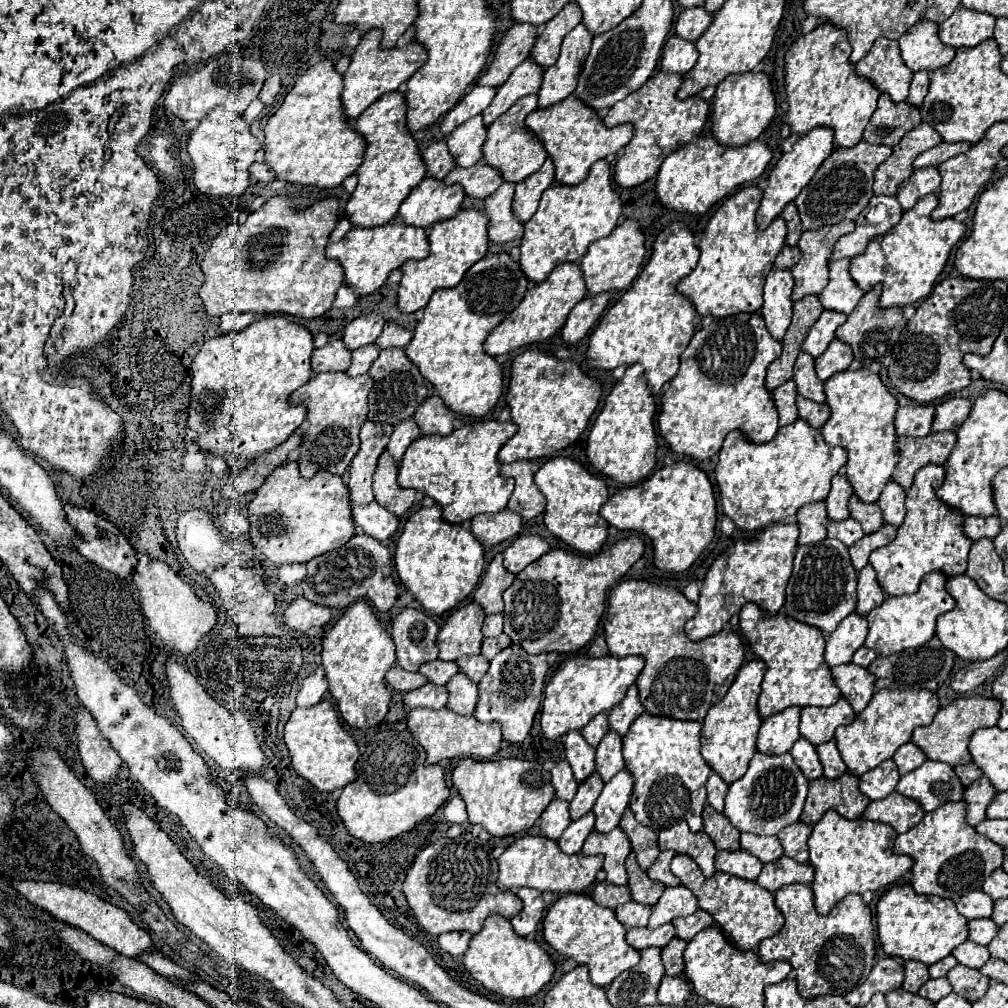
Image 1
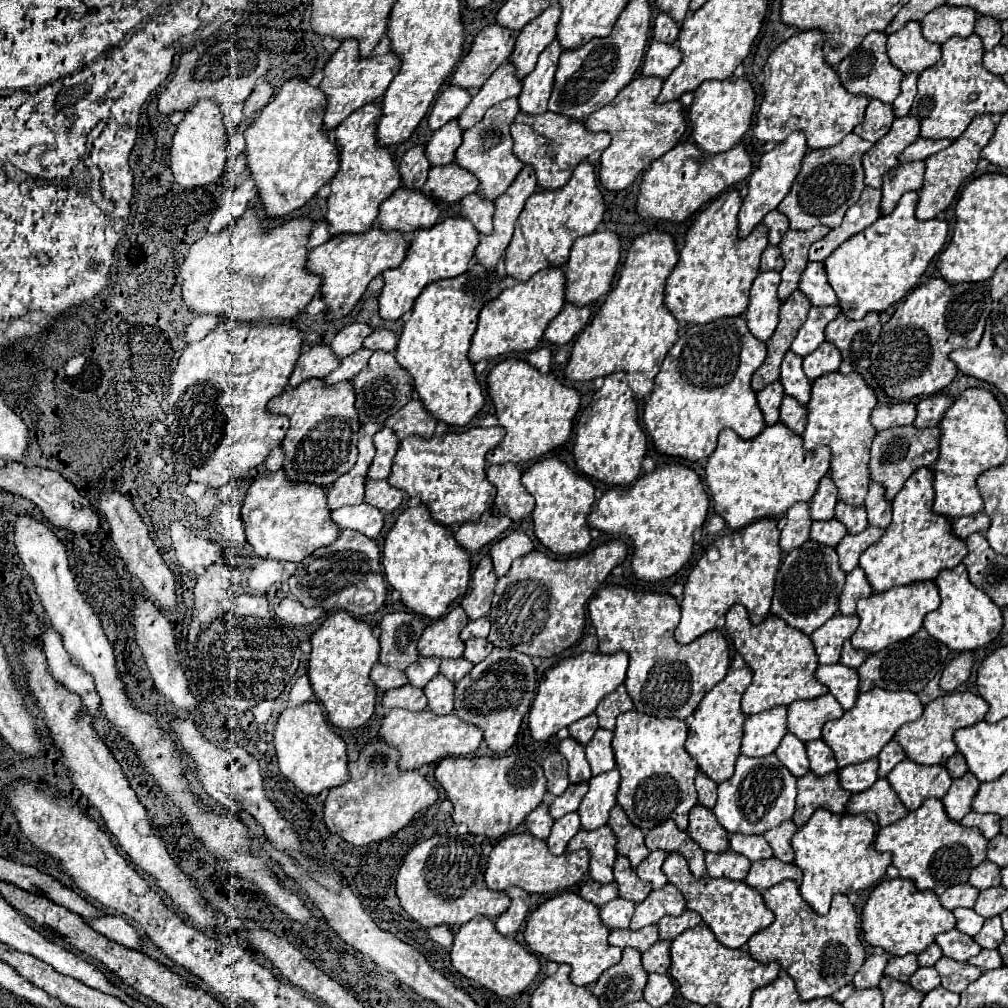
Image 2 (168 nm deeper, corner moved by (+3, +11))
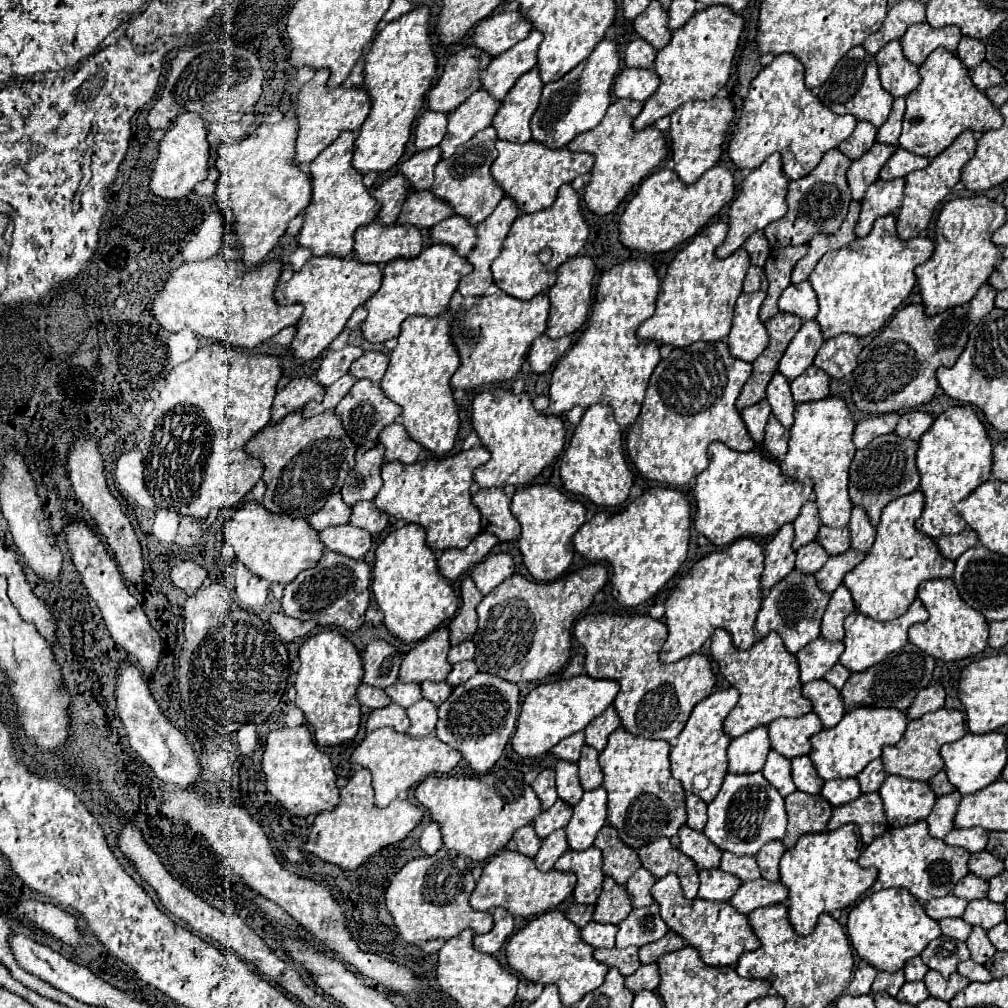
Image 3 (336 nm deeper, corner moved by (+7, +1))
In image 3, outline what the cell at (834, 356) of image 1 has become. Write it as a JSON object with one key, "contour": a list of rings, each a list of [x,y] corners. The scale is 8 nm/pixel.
{"contour":[[[811,366],[809,370],[805,370],[805,374],[797,376],[791,382],[791,392],[793,392],[793,400],[797,404],[801,402],[809,402],[809,400],[821,400],[825,396],[829,396],[829,376],[825,376],[823,370],[817,370],[815,366]]]}

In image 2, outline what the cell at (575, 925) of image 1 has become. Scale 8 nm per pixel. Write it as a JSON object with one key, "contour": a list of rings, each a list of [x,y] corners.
{"contour":[[[559,892],[543,902],[529,918],[525,926],[525,942],[533,954],[557,964],[569,964],[569,978],[577,986],[593,986],[597,978],[621,960],[621,948],[613,948],[607,942],[609,930],[599,920],[599,908],[583,900],[575,892]]]}

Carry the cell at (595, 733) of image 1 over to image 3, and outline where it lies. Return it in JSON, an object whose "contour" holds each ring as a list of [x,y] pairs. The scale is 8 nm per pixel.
{"contour":[[[581,730],[581,732],[575,732],[575,734],[569,736],[569,738],[563,738],[563,740],[553,748],[553,754],[555,754],[557,758],[569,760],[569,762],[577,762],[583,744],[585,744],[585,732]]]}

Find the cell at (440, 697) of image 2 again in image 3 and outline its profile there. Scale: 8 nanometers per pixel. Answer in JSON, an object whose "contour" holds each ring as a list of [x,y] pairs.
{"contour":[[[425,698],[419,700],[417,704],[407,708],[407,716],[411,720],[411,726],[407,730],[411,736],[421,738],[421,736],[427,736],[427,734],[435,732],[435,726],[437,726],[437,706],[433,706],[433,702],[429,702]]]}

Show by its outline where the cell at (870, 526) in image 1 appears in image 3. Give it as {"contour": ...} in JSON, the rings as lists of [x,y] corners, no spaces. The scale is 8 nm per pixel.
{"contour":[[[821,526],[817,534],[817,542],[829,552],[829,554],[841,554],[849,550],[849,528],[829,528]]]}

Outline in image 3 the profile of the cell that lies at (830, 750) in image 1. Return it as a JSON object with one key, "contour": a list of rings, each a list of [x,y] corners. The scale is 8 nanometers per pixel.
{"contour":[[[797,756],[791,760],[793,764],[793,782],[797,790],[807,792],[807,794],[819,794],[823,786],[823,778],[815,774],[815,766],[809,756]]]}

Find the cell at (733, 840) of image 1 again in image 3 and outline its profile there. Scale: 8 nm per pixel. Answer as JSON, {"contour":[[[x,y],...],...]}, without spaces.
{"contour":[[[681,826],[679,828],[679,838],[681,838],[679,850],[683,854],[687,854],[697,864],[699,870],[719,866],[719,860],[721,860],[723,852],[717,850],[713,846],[713,842],[709,842],[709,838],[705,838],[703,832],[689,830],[689,826]]]}

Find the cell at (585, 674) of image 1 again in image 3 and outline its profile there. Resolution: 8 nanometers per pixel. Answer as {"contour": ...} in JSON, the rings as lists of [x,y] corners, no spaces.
{"contour":[[[587,674],[573,676],[569,680],[553,680],[539,684],[533,688],[523,706],[517,720],[517,730],[513,734],[513,750],[521,756],[539,756],[559,744],[563,738],[583,730],[595,716],[599,716],[617,696],[619,682],[617,680],[595,680]]]}

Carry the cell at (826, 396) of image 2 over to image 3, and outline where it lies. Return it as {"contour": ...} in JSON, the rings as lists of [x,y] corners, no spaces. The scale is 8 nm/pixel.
{"contour":[[[827,396],[823,400],[815,400],[815,402],[805,402],[805,404],[797,404],[795,410],[795,422],[791,426],[791,440],[789,440],[789,450],[785,454],[785,458],[781,460],[781,470],[785,474],[791,474],[791,470],[795,472],[803,472],[807,474],[813,482],[815,482],[815,502],[819,506],[819,518],[823,524],[833,526],[833,528],[843,528],[849,524],[849,514],[853,510],[853,504],[849,502],[849,466],[855,454],[855,446],[853,446],[853,430],[855,430],[855,420],[847,408],[847,402],[841,396]]]}

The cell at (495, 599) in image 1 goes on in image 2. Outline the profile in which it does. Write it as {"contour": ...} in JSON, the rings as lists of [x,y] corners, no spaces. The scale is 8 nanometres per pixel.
{"contour":[[[483,556],[475,572],[471,574],[471,588],[461,600],[461,608],[465,610],[469,620],[477,620],[489,614],[495,582],[497,576],[493,576],[493,562],[489,560],[489,556]]]}

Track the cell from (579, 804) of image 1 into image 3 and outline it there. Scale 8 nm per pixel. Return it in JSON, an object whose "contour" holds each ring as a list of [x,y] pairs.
{"contour":[[[557,800],[551,808],[543,810],[535,820],[533,820],[533,826],[535,826],[535,832],[537,836],[545,838],[549,836],[551,832],[559,830],[559,828],[565,828],[571,820],[571,812],[573,808],[567,804],[567,802],[561,802]]]}

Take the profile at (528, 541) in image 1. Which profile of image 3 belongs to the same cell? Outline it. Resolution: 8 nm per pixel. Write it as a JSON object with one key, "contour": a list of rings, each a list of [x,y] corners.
{"contour":[[[489,554],[483,562],[479,562],[473,568],[471,578],[483,594],[489,594],[497,584],[501,584],[511,574],[515,574],[513,556],[509,556],[509,554]]]}

